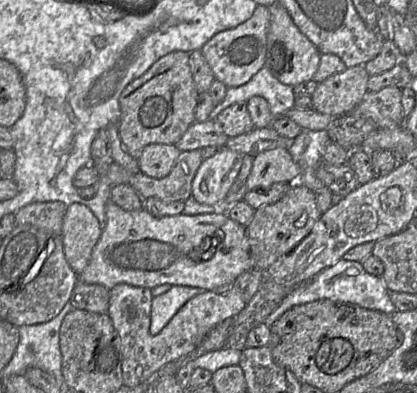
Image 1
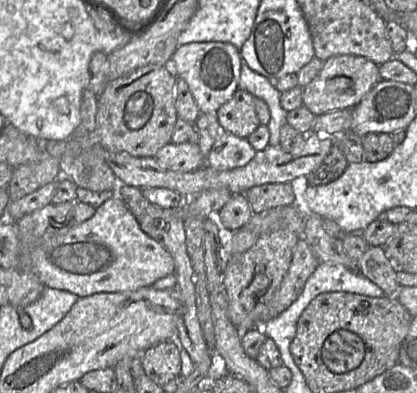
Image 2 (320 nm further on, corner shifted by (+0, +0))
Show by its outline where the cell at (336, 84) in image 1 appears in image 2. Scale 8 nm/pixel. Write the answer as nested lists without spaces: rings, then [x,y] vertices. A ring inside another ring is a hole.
[[[337,55],[323,63],[319,74],[303,87],[303,106],[315,116],[342,109],[354,108],[380,81],[379,65],[358,55]]]

